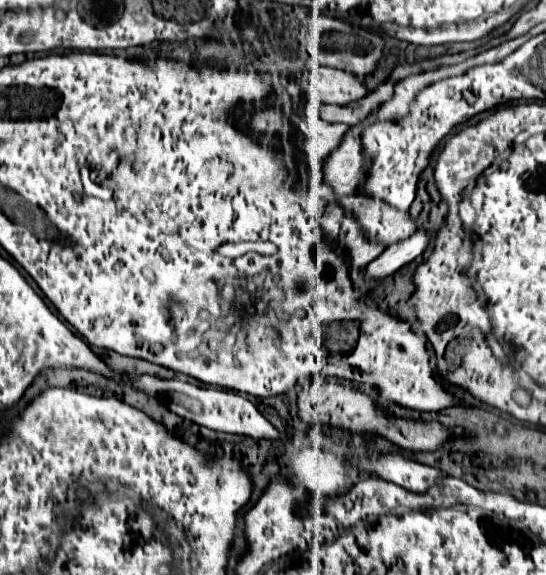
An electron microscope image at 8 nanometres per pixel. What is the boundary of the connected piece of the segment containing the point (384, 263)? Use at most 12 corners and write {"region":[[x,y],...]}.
{"region":[[416,231],[366,265],[368,279],[384,279],[414,261],[428,245]]}

